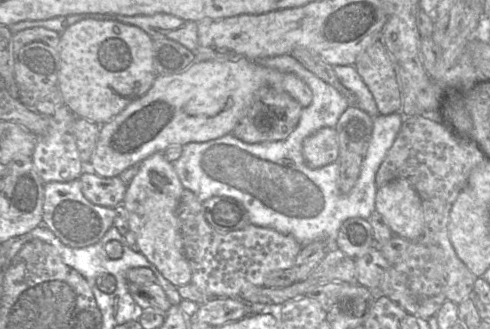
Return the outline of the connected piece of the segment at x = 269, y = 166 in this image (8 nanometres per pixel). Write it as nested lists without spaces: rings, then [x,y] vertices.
[[[290,54],[261,58],[255,60],[255,62],[282,72],[292,73],[310,87],[313,94],[312,102],[302,109],[294,130],[284,140],[264,141],[254,144],[248,144],[231,133],[206,142],[188,143],[183,146],[180,158],[173,163],[174,169],[183,187],[192,191],[200,202],[204,202],[213,196],[233,198],[242,203],[247,210],[250,224],[272,228],[282,234],[290,235],[302,246],[314,241],[323,241],[327,245],[328,252],[329,248],[335,247],[339,229],[345,220],[353,217],[368,219],[375,211],[376,173],[394,143],[405,116],[400,112],[394,112],[373,118],[373,131],[362,160],[358,180],[348,193],[342,193],[339,189],[339,163],[335,161],[321,168],[309,167],[302,154],[302,144],[306,137],[320,128],[336,126],[342,113],[349,107],[347,98],[334,86],[307,70]]]

